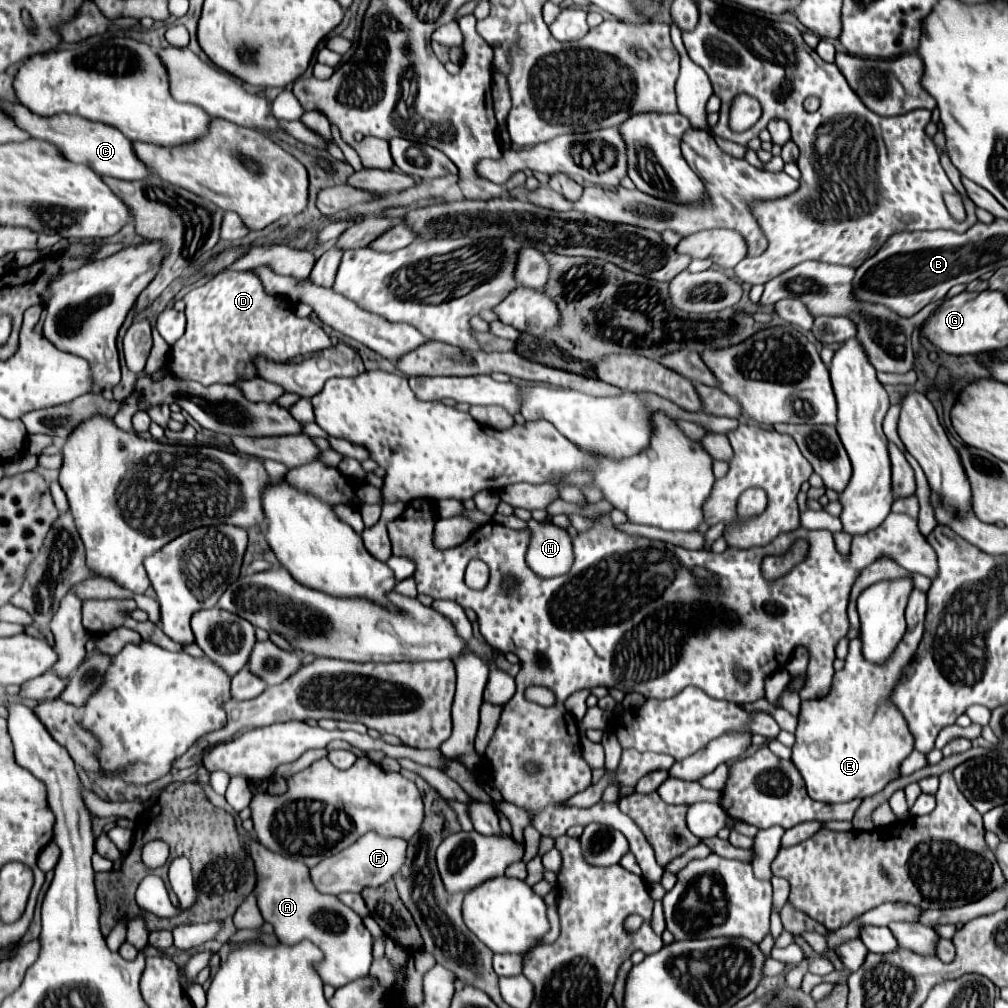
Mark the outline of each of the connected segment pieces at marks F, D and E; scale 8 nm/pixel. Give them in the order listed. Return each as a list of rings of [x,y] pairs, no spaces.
[[[376,831],[364,833],[356,843],[346,847],[344,851],[320,861],[316,867],[310,869],[312,881],[316,887],[320,887],[322,893],[330,895],[340,895],[344,891],[360,893],[366,887],[380,887],[388,879],[392,879],[404,865],[406,861],[406,847],[408,841],[400,837],[384,837]]]
[[[248,271],[218,273],[202,287],[186,293],[184,303],[186,303],[186,319],[188,319],[186,333],[170,349],[170,363],[168,363],[170,373],[174,373],[180,379],[192,379],[202,385],[232,383],[232,381],[256,377],[250,359],[258,353],[264,353],[266,357],[276,361],[286,361],[300,353],[312,353],[330,347],[330,337],[322,331],[322,327],[312,323],[308,317],[298,319],[294,315],[294,307],[290,301],[284,301],[282,297],[266,295],[264,287],[260,285],[260,279]]]
[[[914,589],[912,597],[908,601],[908,607],[906,607],[906,623],[908,623],[906,635],[898,643],[894,653],[888,657],[888,661],[884,661],[882,665],[866,661],[862,655],[862,641],[856,637],[850,641],[850,651],[848,651],[844,669],[834,673],[830,693],[820,699],[802,701],[802,711],[800,711],[798,729],[796,729],[796,743],[792,745],[792,763],[804,777],[808,795],[814,801],[844,803],[844,801],[852,801],[856,797],[864,799],[864,797],[880,793],[890,781],[900,777],[900,763],[914,751],[914,737],[912,737],[902,713],[892,703],[890,695],[892,695],[896,683],[900,681],[904,667],[912,661],[912,657],[918,649],[918,643],[924,633],[924,613],[926,613],[926,595],[918,589]]]

